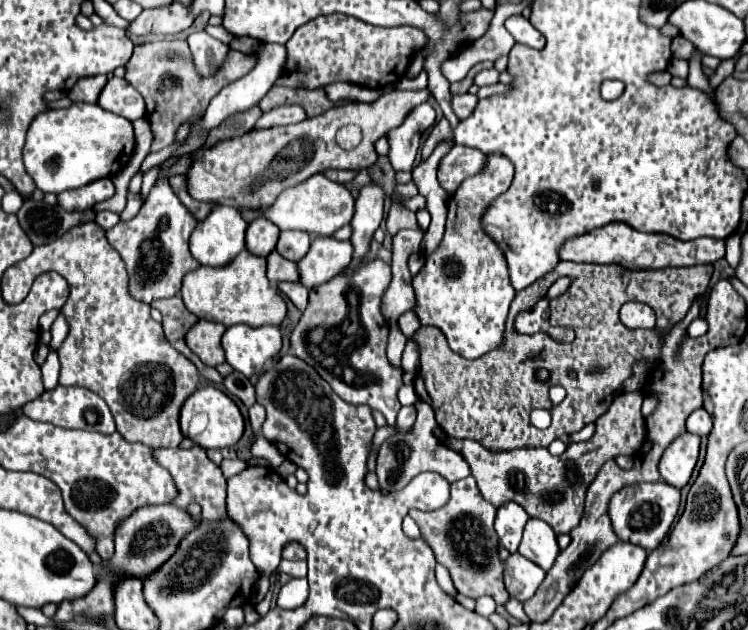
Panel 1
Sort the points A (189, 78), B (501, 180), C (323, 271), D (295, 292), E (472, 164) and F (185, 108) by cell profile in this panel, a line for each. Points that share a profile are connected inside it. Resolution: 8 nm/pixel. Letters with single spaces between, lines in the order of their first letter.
A F
B
C
D
E

